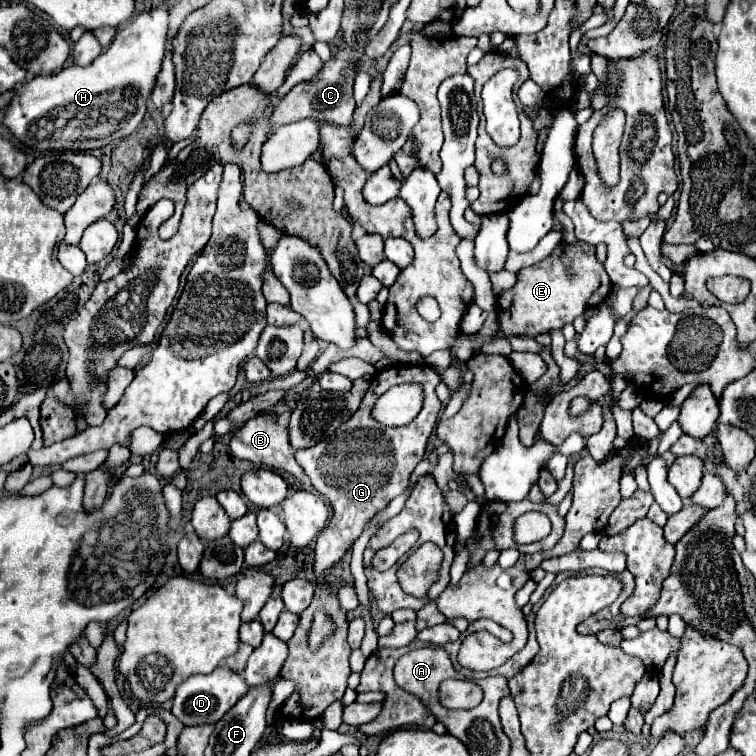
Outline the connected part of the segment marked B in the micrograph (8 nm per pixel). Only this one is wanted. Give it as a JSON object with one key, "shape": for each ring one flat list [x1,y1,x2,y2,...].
{"shape":[[255,416,255,418,247,420,245,426,231,438,231,450,237,458,249,460,253,464,263,464,263,466,269,466,269,468,275,468,281,472,289,472,299,478,299,476,303,476,303,470,293,458,295,450,289,444,287,428,277,424,275,420,277,420,277,416]]}

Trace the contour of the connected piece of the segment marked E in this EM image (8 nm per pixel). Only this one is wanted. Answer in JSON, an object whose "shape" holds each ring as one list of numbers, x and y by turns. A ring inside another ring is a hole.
{"shape":[[581,240,577,244,559,242,543,262,519,270,517,278,517,284,497,298,499,326,507,336,535,338,537,334,563,328,583,314,585,308,599,306,611,292,611,280,595,256,595,246],[567,268,575,272,573,278,567,276]]}

